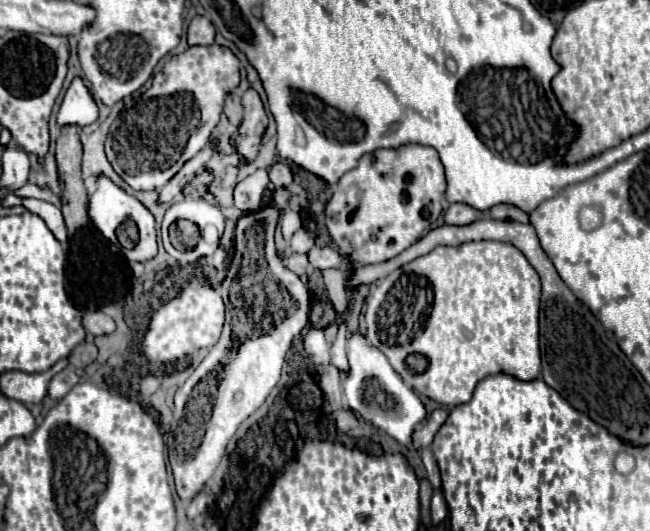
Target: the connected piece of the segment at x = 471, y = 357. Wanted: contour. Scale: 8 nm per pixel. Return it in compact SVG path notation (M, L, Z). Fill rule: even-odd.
M482 240L460 246L436 246L432 252L396 268L384 276L366 300L366 334L380 348L394 370L418 394L454 408L472 398L480 380L488 374L508 374L522 382L540 376L538 344L540 278L526 256L512 244Z

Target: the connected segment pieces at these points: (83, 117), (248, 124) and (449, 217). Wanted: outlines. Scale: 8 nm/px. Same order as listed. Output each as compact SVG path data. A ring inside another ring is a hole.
M74 78L62 100L58 112L58 124L60 126L74 124L78 128L84 128L96 122L96 118L98 118L98 106L86 88L86 82L82 78Z
M248 88L248 92L242 96L242 106L244 106L244 120L238 126L232 144L242 154L242 160L246 164L250 164L256 160L256 154L260 148L260 138L268 126L268 116L264 112L258 92L252 88Z
M450 204L444 214L444 224L450 226L466 226L478 220L478 212L474 208L466 208L466 204Z

